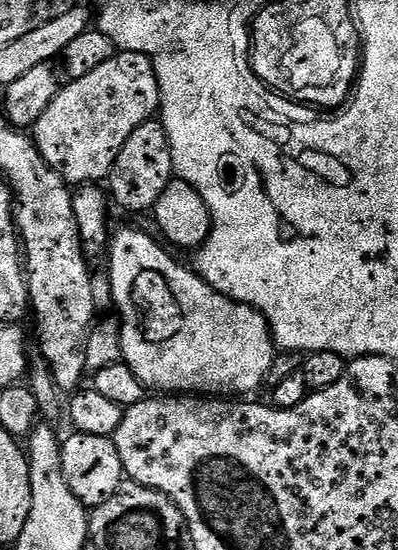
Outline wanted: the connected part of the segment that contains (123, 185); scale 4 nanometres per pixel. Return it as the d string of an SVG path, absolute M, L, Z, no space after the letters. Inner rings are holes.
M151 119L136 127L128 143L120 147L120 155L116 155L116 163L108 178L108 193L117 208L119 205L130 213L149 214L156 207L160 195L164 195L164 187L168 187L174 176L172 151L166 129L161 120Z

